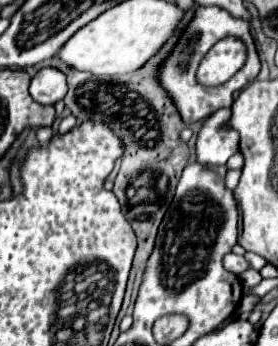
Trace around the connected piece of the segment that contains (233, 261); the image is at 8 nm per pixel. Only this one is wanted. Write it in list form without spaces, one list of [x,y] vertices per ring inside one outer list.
[[[227,254],[223,258],[223,266],[225,266],[225,270],[229,270],[233,274],[241,274],[243,270],[249,268],[249,264],[245,262],[245,258],[243,256],[237,256],[237,254]]]

